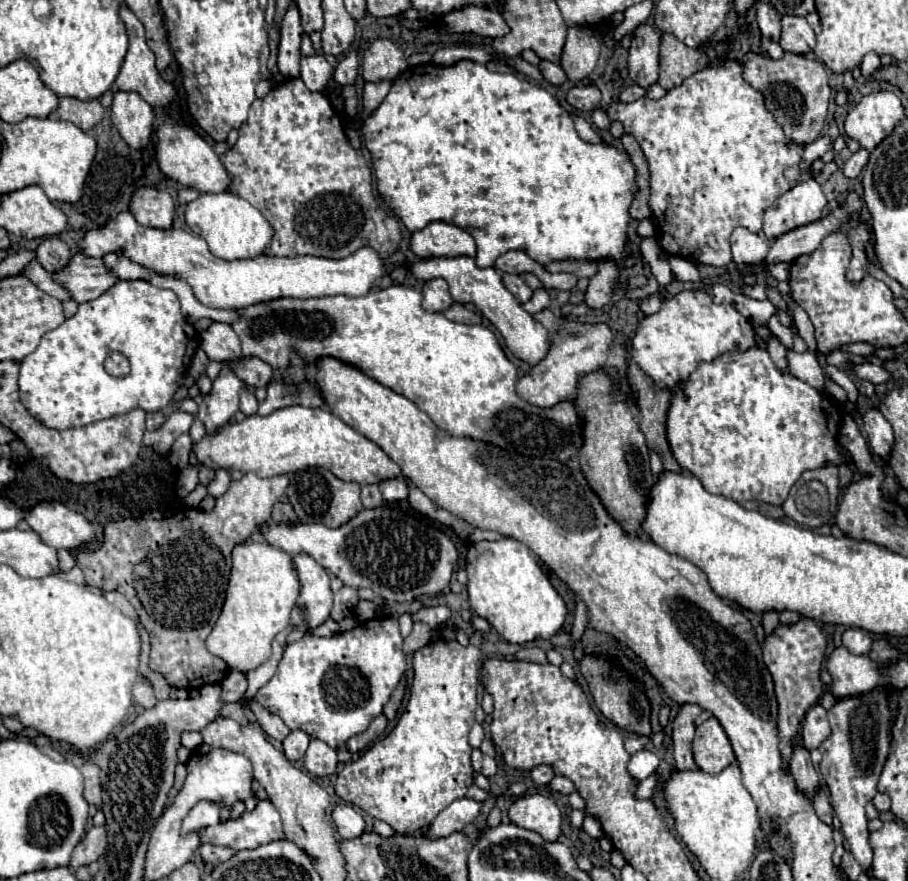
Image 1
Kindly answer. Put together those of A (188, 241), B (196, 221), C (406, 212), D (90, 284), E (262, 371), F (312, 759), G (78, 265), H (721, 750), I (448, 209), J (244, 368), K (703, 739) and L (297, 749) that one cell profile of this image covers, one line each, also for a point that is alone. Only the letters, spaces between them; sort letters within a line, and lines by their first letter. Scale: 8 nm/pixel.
A
B
C I
D G
E J
F
H K
L

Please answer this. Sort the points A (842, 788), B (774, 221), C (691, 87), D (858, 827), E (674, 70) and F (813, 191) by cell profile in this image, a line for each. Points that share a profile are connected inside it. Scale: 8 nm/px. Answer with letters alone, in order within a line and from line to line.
A D
B F
C
E

